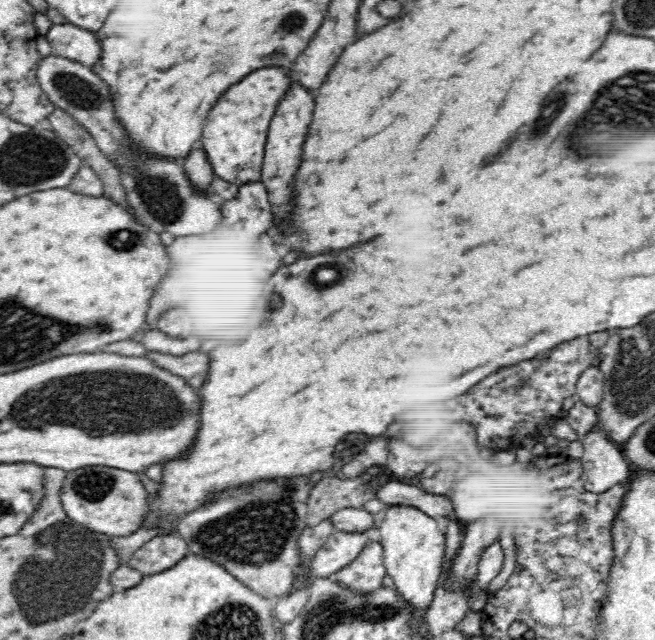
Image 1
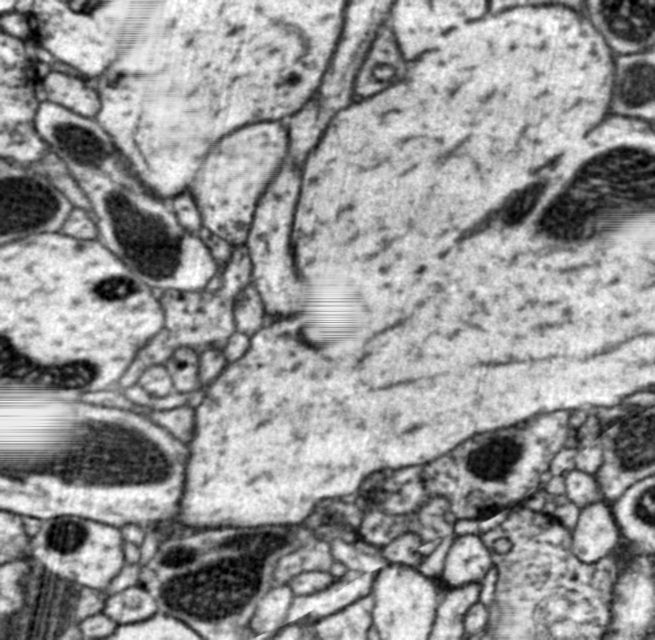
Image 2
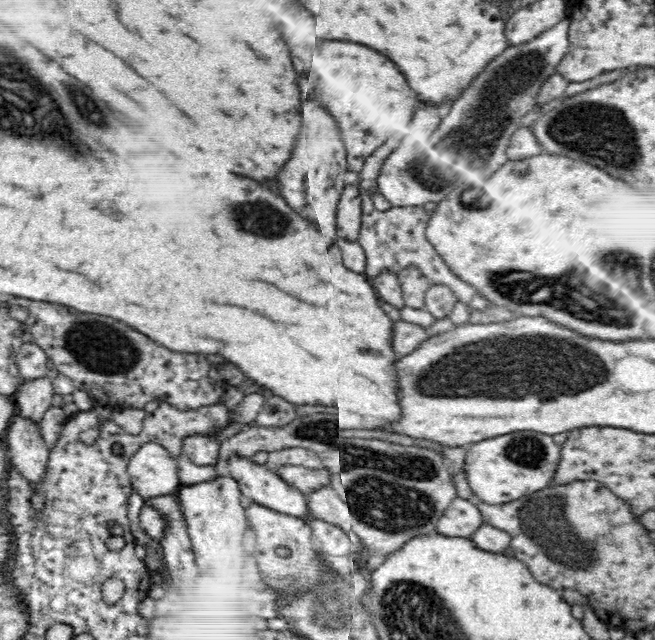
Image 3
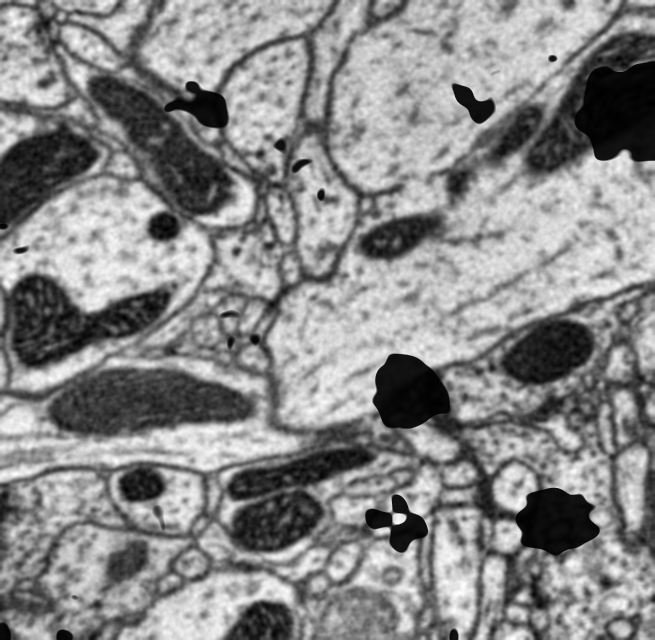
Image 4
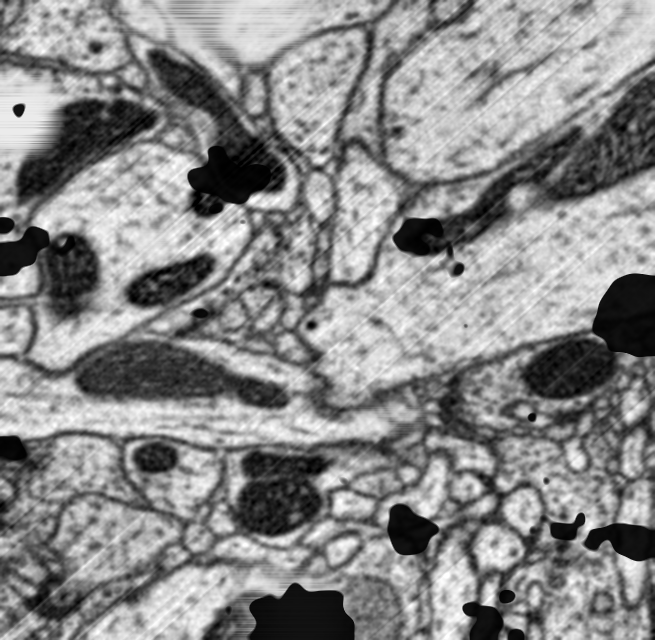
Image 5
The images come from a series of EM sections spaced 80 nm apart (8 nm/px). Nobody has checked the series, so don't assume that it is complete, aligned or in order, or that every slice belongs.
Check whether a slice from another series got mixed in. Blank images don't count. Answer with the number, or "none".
none

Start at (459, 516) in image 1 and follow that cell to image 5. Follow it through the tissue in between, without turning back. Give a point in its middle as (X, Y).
(523, 510)

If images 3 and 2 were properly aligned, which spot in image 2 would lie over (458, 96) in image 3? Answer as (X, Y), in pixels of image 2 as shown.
(152, 174)

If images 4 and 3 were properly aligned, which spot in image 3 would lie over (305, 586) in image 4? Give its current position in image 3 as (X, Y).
(368, 574)

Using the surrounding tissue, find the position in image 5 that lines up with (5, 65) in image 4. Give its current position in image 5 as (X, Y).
(58, 25)

